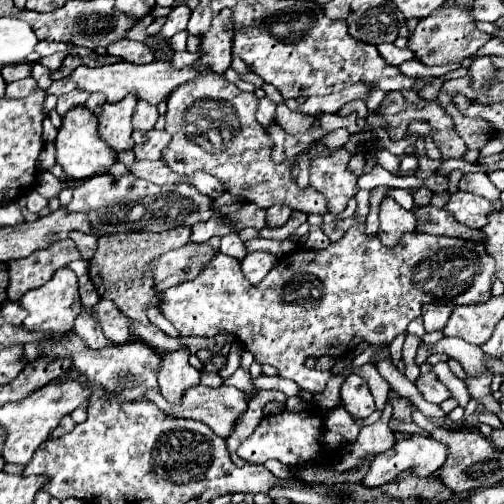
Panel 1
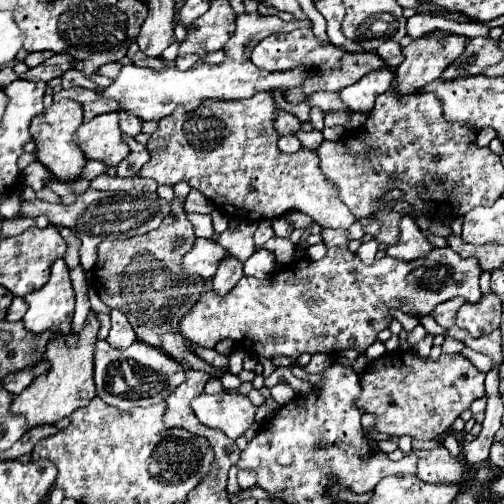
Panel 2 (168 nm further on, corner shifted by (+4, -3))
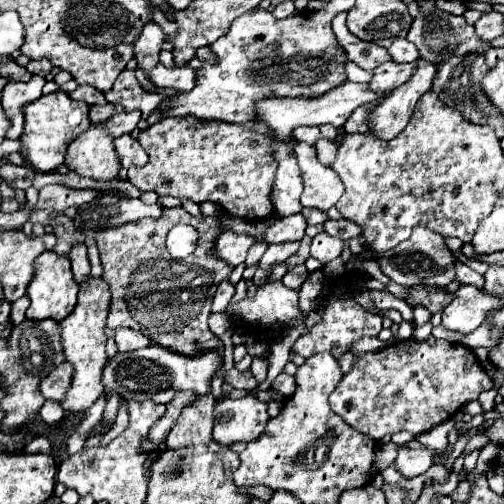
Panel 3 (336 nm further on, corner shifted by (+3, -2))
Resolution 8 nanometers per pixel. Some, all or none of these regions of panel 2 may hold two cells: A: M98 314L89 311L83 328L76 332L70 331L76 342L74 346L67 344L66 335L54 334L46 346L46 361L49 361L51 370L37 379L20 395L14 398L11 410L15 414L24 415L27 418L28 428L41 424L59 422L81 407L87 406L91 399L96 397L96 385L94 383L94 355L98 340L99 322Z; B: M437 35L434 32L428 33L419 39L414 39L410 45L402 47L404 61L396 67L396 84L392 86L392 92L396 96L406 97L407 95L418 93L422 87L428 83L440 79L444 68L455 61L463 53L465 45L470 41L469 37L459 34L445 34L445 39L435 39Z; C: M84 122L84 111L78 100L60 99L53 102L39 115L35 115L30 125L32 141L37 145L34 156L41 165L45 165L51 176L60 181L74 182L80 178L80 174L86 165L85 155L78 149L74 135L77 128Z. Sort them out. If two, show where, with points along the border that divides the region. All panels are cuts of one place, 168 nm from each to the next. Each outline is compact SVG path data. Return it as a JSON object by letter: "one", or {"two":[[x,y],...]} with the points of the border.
{"A":"one","B":"one","C":"one"}

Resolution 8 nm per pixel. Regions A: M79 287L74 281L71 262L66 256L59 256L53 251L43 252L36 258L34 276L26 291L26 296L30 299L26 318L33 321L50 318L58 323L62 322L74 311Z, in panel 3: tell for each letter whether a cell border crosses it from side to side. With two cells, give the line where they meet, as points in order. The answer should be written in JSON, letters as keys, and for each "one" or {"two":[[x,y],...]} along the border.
{"A":"one"}

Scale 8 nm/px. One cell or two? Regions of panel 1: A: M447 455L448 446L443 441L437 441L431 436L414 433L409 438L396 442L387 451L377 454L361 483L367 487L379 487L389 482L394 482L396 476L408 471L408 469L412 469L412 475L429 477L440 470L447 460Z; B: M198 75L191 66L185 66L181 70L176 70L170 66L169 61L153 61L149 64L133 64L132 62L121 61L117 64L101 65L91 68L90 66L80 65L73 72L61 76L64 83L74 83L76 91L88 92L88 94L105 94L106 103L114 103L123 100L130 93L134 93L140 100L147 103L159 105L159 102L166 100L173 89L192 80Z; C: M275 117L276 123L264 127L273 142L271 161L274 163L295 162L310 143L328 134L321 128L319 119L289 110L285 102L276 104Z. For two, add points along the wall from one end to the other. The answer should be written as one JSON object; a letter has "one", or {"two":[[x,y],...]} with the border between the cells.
{"A":"one","B":"one","C":{"two":[[314,118],[311,127],[299,133],[289,133],[276,123]]}}

